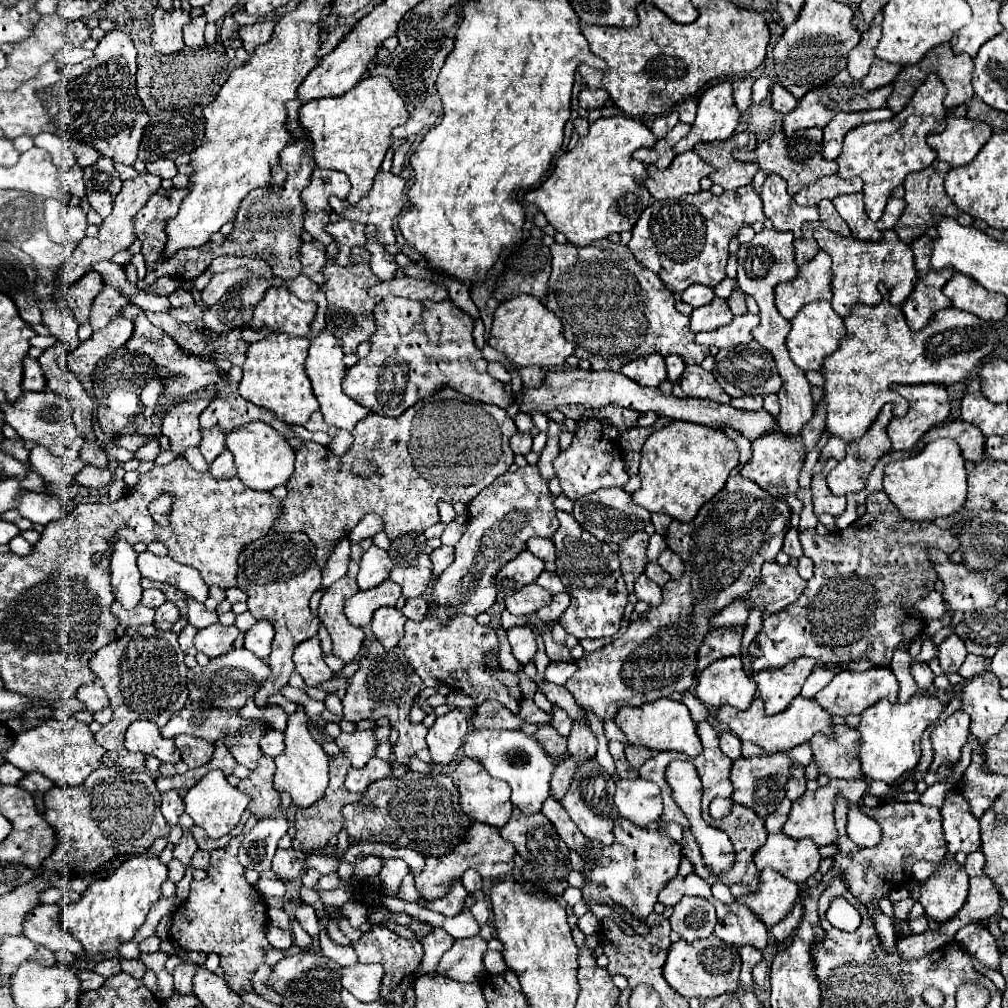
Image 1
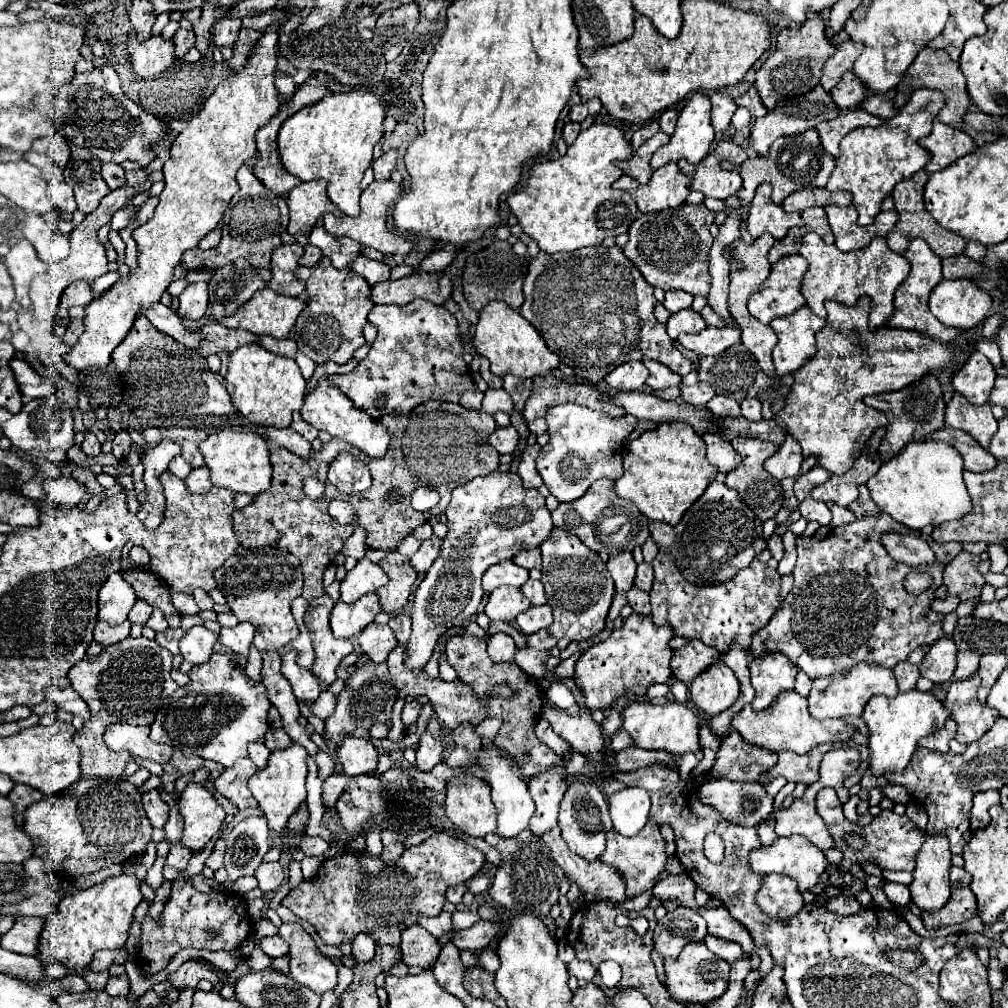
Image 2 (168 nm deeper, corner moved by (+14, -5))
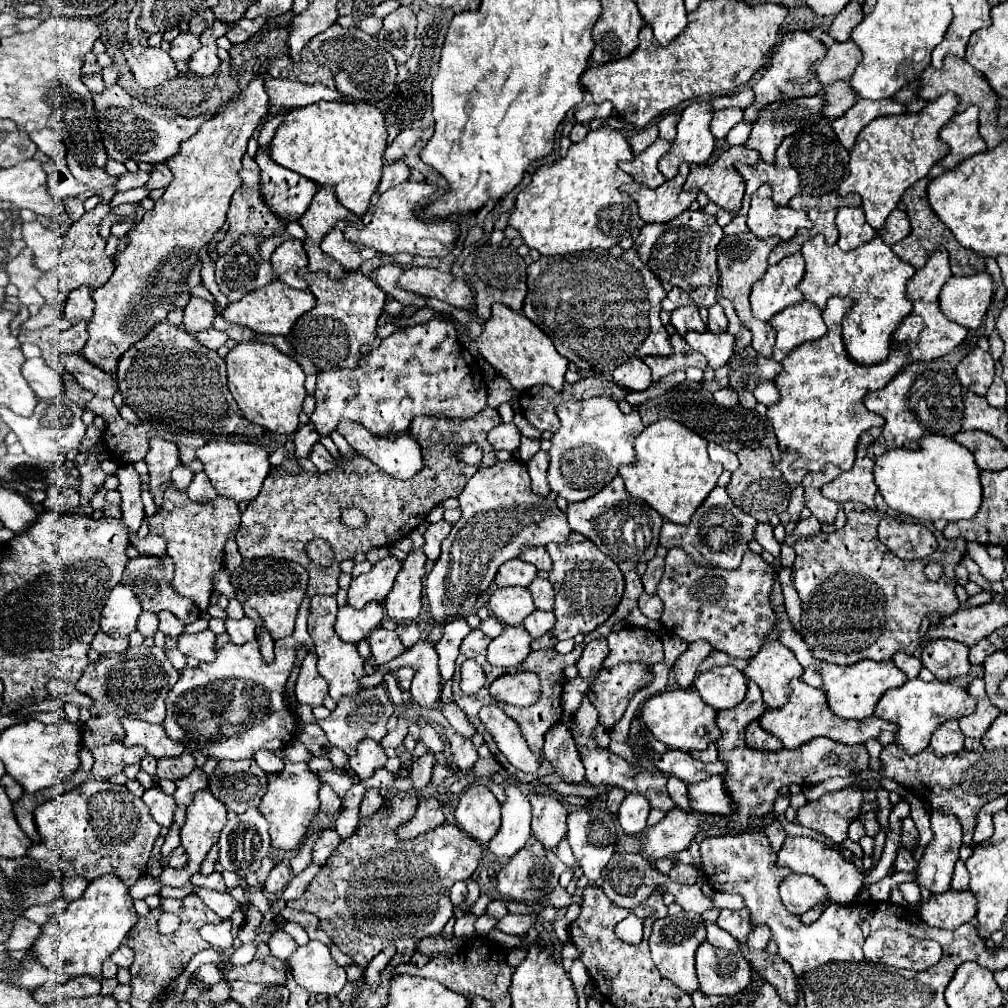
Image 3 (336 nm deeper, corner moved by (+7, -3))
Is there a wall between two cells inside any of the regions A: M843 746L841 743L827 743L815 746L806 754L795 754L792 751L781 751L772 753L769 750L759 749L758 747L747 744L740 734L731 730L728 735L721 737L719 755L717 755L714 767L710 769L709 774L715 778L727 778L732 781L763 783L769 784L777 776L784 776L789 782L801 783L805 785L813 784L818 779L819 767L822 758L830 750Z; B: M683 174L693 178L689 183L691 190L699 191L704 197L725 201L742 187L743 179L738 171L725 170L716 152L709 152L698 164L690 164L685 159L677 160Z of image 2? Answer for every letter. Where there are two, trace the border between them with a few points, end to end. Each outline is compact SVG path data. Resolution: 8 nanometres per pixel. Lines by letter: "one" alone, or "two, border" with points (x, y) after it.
A: two, border (777, 753), (776, 762), (765, 773), (762, 779), (763, 782)
B: one

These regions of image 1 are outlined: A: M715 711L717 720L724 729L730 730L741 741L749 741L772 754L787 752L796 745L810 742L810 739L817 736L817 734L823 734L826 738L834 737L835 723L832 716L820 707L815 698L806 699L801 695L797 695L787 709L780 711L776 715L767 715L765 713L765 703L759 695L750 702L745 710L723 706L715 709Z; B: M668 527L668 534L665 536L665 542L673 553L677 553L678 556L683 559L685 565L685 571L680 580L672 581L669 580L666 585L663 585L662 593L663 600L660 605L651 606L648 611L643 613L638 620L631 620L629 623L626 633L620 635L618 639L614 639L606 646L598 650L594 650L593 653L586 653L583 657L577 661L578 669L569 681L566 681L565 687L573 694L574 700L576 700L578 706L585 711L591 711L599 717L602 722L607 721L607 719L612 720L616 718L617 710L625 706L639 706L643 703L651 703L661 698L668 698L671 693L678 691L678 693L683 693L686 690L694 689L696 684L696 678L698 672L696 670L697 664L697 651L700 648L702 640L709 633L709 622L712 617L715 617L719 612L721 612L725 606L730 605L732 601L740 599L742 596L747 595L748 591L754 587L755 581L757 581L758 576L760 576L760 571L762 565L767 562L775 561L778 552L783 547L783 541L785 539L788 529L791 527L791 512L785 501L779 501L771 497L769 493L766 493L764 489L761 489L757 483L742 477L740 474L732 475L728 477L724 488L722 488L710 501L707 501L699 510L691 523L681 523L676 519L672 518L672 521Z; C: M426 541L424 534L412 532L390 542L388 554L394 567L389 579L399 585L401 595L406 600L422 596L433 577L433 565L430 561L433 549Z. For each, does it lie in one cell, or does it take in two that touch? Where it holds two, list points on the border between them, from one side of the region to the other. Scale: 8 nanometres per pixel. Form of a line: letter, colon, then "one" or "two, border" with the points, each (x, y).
A: one
B: one
C: one

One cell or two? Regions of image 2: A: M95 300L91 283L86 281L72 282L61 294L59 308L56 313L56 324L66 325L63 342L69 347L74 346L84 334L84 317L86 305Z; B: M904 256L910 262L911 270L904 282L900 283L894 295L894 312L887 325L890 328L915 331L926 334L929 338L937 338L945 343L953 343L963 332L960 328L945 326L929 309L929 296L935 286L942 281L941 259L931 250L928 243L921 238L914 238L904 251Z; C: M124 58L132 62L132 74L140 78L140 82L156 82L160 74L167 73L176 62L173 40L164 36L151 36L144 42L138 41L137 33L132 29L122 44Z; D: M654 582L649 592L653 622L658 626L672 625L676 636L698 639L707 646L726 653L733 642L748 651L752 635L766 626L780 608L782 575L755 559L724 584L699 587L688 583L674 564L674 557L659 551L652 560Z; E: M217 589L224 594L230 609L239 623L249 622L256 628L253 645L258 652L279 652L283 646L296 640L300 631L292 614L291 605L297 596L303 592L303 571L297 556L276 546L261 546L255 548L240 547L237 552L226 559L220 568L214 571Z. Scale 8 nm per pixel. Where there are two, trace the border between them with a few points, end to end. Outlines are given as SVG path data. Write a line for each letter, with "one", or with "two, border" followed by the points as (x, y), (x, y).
A: two, border (85, 306), (73, 306), (68, 311), (66, 324)
B: one
C: one
D: one
E: one

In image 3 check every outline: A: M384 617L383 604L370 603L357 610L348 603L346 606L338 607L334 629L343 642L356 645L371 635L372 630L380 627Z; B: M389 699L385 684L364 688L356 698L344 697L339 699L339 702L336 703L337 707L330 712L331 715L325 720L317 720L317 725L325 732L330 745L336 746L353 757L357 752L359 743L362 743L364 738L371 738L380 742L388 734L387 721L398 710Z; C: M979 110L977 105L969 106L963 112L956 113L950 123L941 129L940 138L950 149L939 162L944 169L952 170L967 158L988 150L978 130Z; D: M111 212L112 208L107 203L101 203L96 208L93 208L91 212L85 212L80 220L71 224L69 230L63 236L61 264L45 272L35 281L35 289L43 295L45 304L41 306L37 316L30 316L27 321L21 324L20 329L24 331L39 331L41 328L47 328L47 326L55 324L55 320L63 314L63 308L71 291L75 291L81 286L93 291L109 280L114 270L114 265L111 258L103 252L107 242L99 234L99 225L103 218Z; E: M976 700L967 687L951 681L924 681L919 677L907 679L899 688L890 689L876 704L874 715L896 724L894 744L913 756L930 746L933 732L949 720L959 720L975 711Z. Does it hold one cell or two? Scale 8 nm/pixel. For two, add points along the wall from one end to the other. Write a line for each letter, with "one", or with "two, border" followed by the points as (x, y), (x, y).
A: one
B: one
C: one
D: one
E: one

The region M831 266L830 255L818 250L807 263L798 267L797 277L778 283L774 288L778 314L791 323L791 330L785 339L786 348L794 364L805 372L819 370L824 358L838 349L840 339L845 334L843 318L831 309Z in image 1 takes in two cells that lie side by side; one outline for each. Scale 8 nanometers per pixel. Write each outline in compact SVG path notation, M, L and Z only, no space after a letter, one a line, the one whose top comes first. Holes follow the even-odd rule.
M818 250L807 263L798 267L797 277L791 281L778 283L774 288L774 300L778 314L786 320L791 320L804 305L822 299L831 301L831 266L830 255Z
M825 299L804 305L790 323L791 330L785 339L786 348L794 364L805 372L819 370L824 358L838 349L840 339L845 334L843 318L831 309L831 301Z

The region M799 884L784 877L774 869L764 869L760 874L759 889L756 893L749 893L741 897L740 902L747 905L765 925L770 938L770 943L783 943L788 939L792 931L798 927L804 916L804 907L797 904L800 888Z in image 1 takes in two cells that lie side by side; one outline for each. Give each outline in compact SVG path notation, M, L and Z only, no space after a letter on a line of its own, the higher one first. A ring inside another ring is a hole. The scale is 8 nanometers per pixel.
M767 868L760 874L758 892L746 894L740 902L747 905L769 928L789 916L799 898L798 887L795 881Z
M796 904L789 916L784 918L783 921L779 921L776 925L773 925L767 928L770 943L783 943L788 939L792 931L798 927L798 924L801 922L802 917L804 916L804 907L799 904Z

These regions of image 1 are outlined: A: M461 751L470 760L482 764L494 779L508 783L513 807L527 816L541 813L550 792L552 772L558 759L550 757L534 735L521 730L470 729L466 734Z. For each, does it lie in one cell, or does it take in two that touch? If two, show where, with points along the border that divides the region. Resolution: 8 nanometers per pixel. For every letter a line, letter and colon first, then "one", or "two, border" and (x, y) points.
A: one

